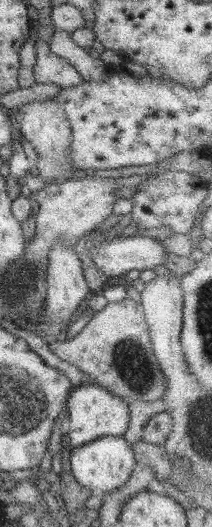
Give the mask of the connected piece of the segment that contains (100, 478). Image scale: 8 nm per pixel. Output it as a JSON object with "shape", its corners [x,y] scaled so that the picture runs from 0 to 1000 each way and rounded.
{"shape":[[[481,827],[373,850],[344,850],[330,875],[358,913],[443,935],[524,935],[575,924],[642,886],[627,848],[580,827]]]}

